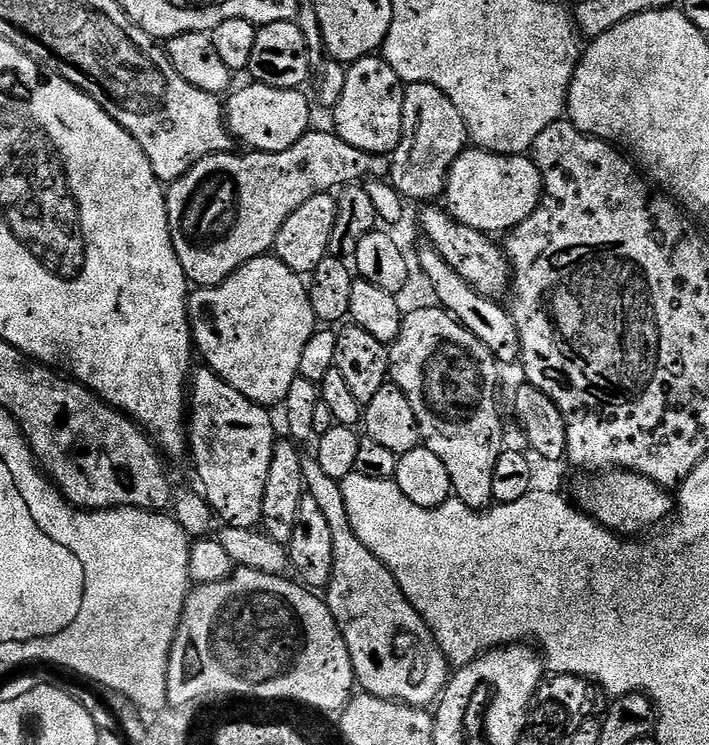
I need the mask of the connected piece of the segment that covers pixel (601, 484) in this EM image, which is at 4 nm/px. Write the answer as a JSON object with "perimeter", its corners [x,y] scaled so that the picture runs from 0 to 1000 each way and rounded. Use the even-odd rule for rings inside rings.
{"perimeter":[[[863,631],[856,636],[835,636],[828,642],[831,644],[812,660],[811,670],[817,681],[835,697],[842,698],[849,707],[859,709],[870,719],[897,722],[904,717],[918,715],[921,713],[918,709],[924,703],[935,705],[949,691],[949,667],[931,651],[906,636]]]}

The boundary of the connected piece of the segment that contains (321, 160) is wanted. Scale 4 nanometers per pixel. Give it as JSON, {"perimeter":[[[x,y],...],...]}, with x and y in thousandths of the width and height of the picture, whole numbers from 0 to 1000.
{"perimeter":[[[436,174],[430,183],[420,185],[409,201],[391,204],[364,204],[350,201],[346,209],[333,209],[331,203],[306,204],[303,209],[285,212],[257,239],[236,248],[237,302],[245,341],[257,352],[257,362],[276,387],[307,384],[330,362],[365,344],[377,344],[385,337],[388,322],[399,299],[423,277],[437,271],[456,258],[468,258],[481,250],[513,244],[519,235],[536,242],[549,235],[550,215],[547,209],[528,209],[494,196],[472,177],[443,177]]]}

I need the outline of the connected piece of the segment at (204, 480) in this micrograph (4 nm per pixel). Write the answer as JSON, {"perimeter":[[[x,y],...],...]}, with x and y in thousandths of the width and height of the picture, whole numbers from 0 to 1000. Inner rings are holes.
{"perimeter":[[[282,491],[269,501],[262,596],[268,612],[271,607],[271,623],[288,670],[323,709],[355,711],[367,702],[375,636],[381,636],[381,609],[392,589],[378,553],[382,552],[374,544],[336,529],[330,518],[303,505],[298,494]]]}

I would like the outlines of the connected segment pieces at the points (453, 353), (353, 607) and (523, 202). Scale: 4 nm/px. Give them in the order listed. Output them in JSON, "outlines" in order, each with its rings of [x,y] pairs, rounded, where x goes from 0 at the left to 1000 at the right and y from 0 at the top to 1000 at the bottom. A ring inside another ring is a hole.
{"outlines":[[[[619,411],[608,412],[587,413],[583,419],[571,417],[568,420],[564,431],[564,447],[561,454],[553,458],[547,474],[550,510],[551,514],[564,519],[567,529],[573,529],[573,536],[578,538],[578,546],[584,550],[584,561],[590,561],[590,577],[592,579],[597,600],[612,604],[612,609],[618,609],[618,615],[623,615],[623,621],[626,621],[629,632],[635,636],[635,647],[638,648],[642,670],[657,674],[657,679],[664,682],[681,685],[695,675],[693,659],[695,656],[697,631],[704,612],[714,603],[714,595],[711,595],[711,564],[705,560],[705,498],[708,498],[708,494],[697,481],[697,475],[691,475],[691,470],[685,463],[674,459],[674,454],[669,454],[669,448],[663,448],[663,443],[657,443],[657,438],[652,438],[643,426],[633,421],[633,419],[628,419]]],[[[429,615],[426,636],[433,664],[449,674],[460,702],[465,705],[465,718],[471,726],[471,765],[460,791],[460,809],[474,843],[488,862],[488,872],[494,872],[494,889],[504,919],[518,933],[540,940],[559,940],[580,950],[598,953],[614,946],[632,918],[635,893],[618,862],[609,855],[604,836],[592,828],[590,819],[584,819],[584,813],[561,787],[556,770],[550,770],[547,761],[528,744],[522,744],[522,738],[516,738],[516,728],[511,728],[505,717],[499,717],[499,706],[494,706],[494,693],[488,690],[488,668],[482,668],[480,646],[463,640],[444,615]]],[[[661,197],[640,217],[629,254],[630,283],[647,301],[676,311],[715,314],[728,306],[762,275],[767,246],[756,219],[743,208],[705,209],[681,199]]]]}

